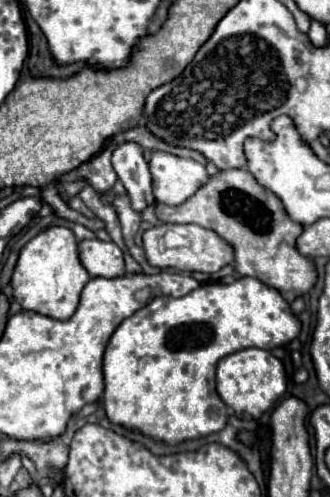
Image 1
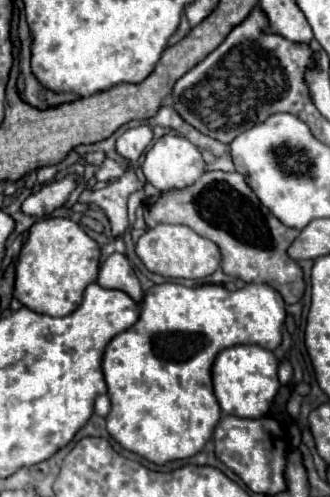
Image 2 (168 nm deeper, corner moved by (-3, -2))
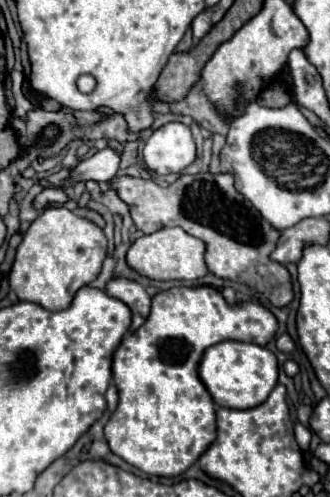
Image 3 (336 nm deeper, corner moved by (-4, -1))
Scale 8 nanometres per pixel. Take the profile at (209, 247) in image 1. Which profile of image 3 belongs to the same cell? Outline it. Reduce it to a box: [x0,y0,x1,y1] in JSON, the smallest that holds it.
[127,227,209,281]

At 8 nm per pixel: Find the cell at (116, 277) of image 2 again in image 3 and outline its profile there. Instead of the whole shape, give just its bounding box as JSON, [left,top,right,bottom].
[107,279,151,333]

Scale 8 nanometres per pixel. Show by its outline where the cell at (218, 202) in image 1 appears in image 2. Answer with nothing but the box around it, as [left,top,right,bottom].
[144,172,306,304]

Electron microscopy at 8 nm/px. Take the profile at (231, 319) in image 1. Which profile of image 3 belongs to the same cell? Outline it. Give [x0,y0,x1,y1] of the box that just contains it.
[105,287,277,477]

